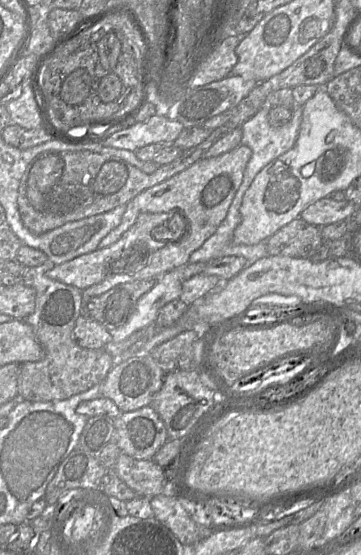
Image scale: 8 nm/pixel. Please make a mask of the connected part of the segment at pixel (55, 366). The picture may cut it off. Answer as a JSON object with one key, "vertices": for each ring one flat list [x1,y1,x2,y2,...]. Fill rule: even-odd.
{"vertices":[[49,262,30,267,25,270,22,283,31,287,36,292,35,309,25,321,31,326,34,335,43,347,45,356,37,362,25,362,20,365,17,388,18,397,31,402,43,402,52,400,64,400,73,395,87,391,93,386,102,383,112,369,113,357,103,349,86,349,78,345,73,336,73,330,77,319,82,315,83,297,82,291,47,276,47,271,55,265]]}

